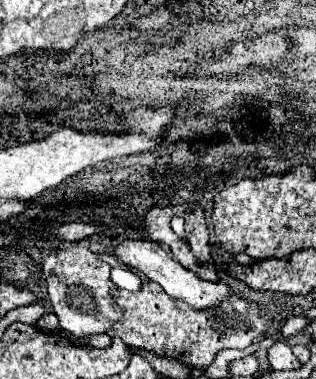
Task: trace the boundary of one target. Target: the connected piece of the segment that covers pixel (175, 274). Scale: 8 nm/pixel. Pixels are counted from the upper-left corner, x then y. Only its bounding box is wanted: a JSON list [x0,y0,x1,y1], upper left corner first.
[114,241,232,309]

